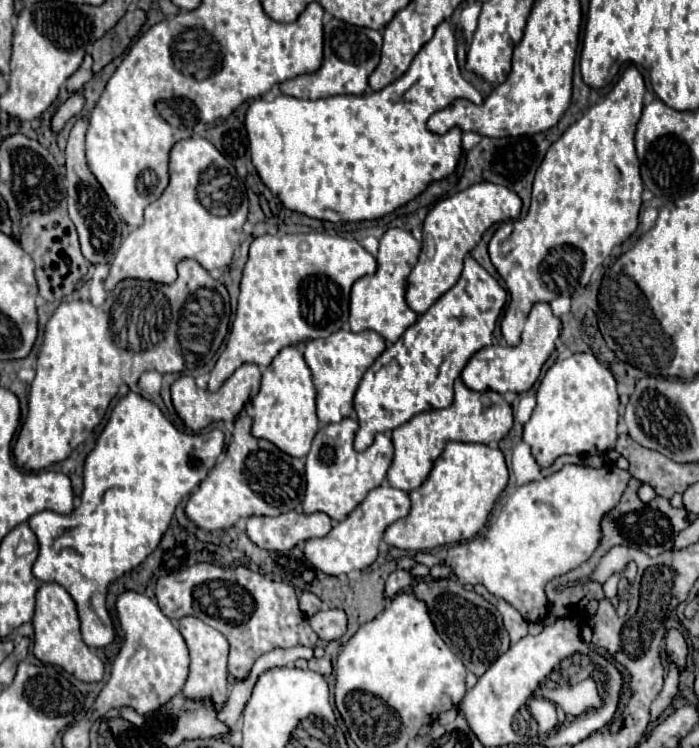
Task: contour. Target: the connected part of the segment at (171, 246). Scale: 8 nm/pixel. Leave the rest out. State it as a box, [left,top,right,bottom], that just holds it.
[105,138,247,292]

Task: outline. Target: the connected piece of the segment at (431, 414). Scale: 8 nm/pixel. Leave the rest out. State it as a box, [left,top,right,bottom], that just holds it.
[387,378,513,492]

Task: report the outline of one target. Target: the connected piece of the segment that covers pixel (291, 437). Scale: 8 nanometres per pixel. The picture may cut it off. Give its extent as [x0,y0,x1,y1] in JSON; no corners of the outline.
[251,346,319,458]

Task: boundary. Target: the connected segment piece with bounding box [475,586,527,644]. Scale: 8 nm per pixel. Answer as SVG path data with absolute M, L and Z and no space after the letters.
M475 586L475 592L479 592L479 594L485 596L491 604L497 606L497 610L499 610L501 616L503 616L503 624L505 624L505 628L509 630L509 636L511 636L511 642L513 642L513 644L515 644L517 640L521 640L523 636L527 636L527 622L523 620L523 616L521 616L509 602L503 602L503 598L489 594L483 586Z

